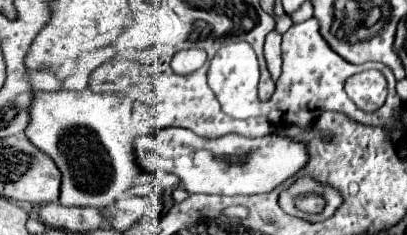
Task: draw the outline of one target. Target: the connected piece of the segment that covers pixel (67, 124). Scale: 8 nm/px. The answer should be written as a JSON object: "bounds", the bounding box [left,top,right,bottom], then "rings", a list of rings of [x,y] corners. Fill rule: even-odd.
{"bounds":[25,89,141,209],"rings":[[[89,89],[35,93],[31,103],[31,123],[25,133],[29,141],[47,153],[59,167],[63,177],[61,203],[103,209],[133,187],[133,179],[141,175],[141,169],[135,163],[129,113],[131,103],[121,95],[99,95]],[[83,195],[91,199],[83,199]]]}

